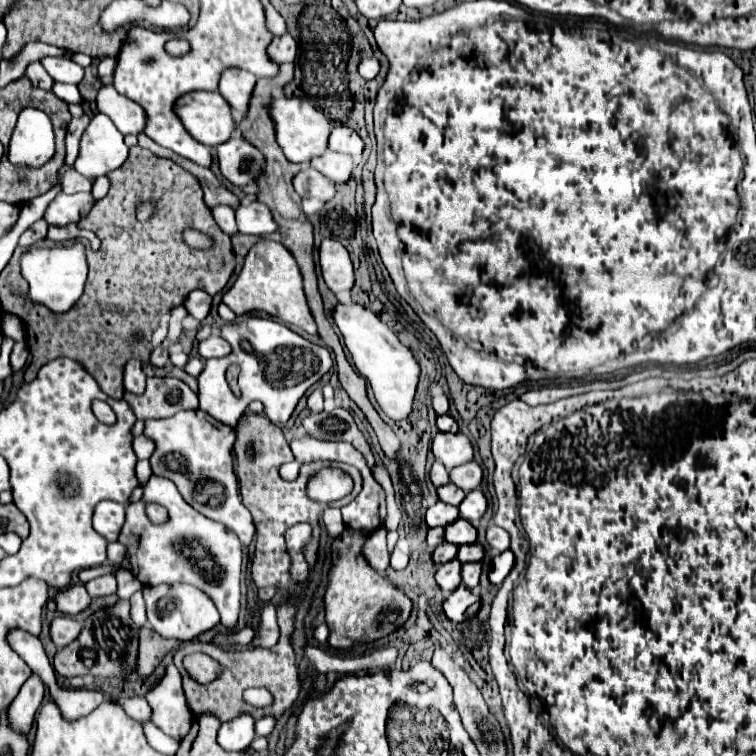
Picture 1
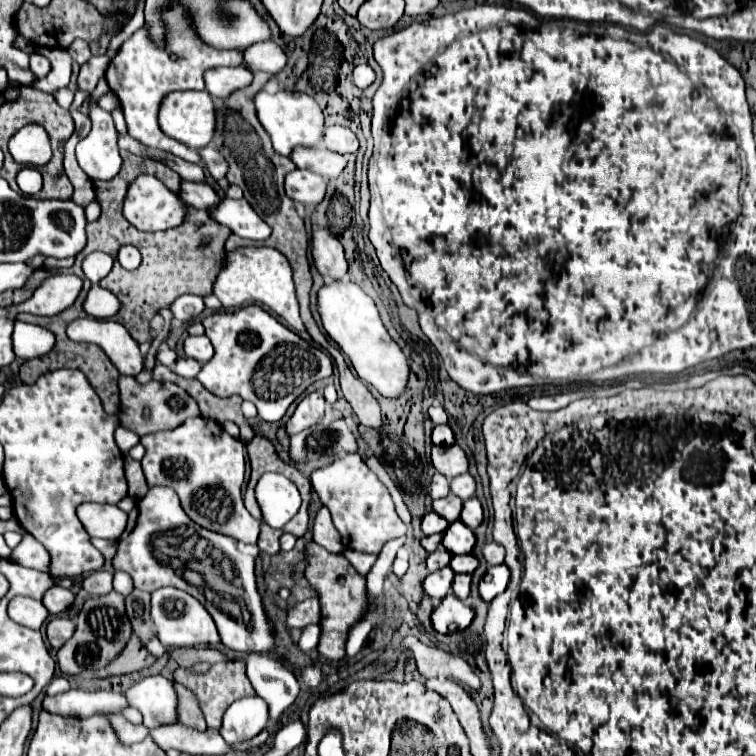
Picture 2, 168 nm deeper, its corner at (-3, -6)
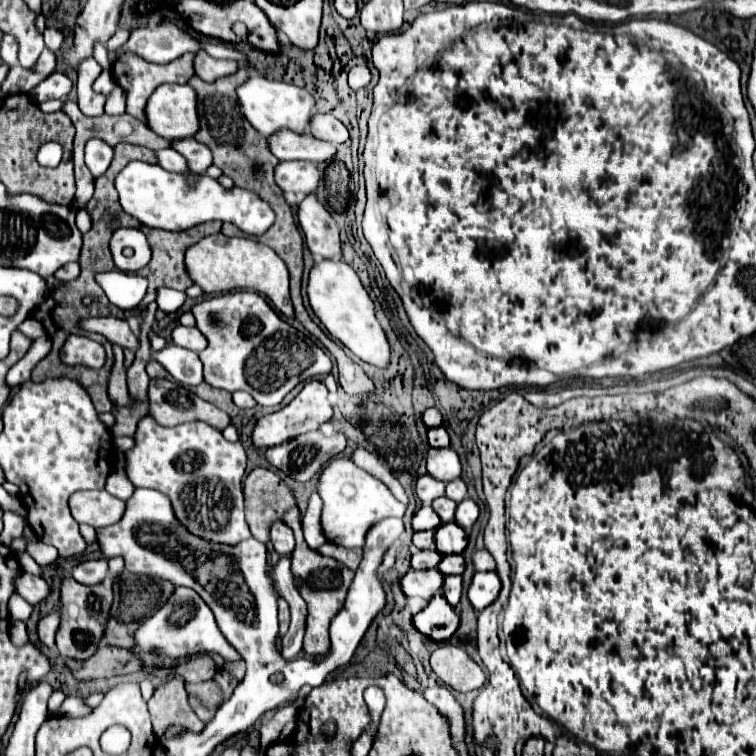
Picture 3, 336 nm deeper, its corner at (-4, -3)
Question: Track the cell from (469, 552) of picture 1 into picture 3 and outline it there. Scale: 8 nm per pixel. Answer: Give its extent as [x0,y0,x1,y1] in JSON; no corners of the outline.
[437,555,465,575]

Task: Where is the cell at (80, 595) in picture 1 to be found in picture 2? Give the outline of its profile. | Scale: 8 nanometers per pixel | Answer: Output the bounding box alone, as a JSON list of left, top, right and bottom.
[42,586,74,614]

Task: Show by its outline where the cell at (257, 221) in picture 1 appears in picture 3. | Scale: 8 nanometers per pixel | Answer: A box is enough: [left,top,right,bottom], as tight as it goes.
[115,161,275,235]

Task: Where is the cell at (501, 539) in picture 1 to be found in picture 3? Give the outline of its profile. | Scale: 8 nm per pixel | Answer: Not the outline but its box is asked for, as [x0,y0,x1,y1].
[473,549,495,571]

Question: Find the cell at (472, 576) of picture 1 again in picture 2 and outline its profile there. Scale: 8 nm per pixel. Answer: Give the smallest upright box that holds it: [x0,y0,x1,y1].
[452,574,472,602]

